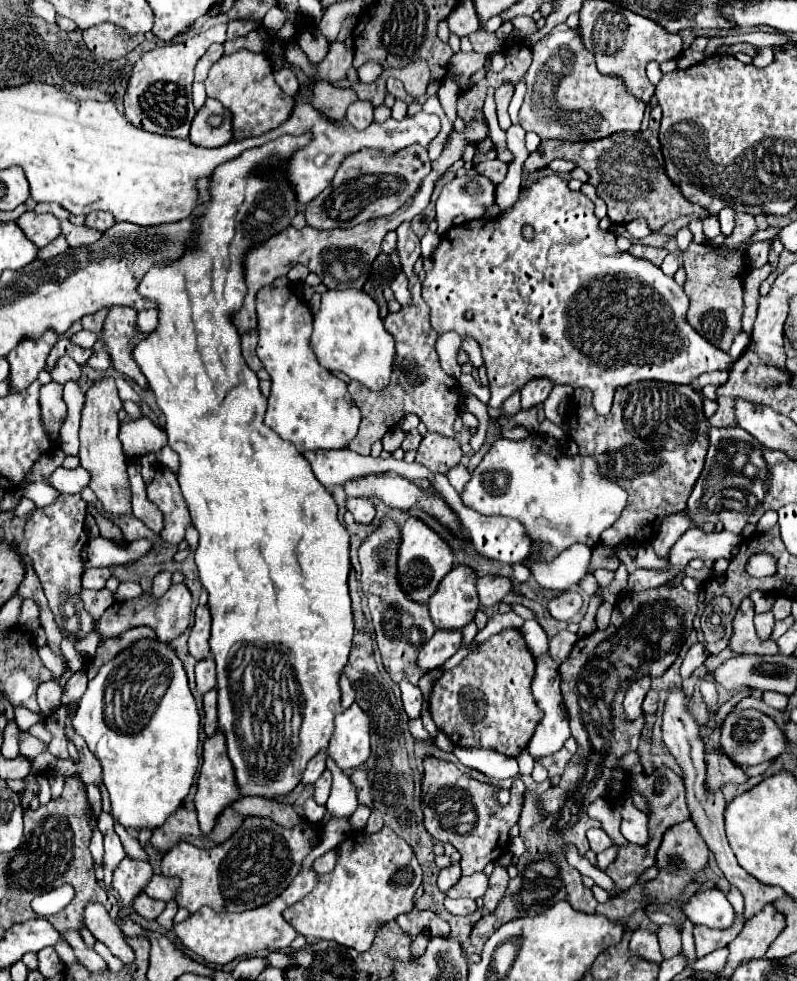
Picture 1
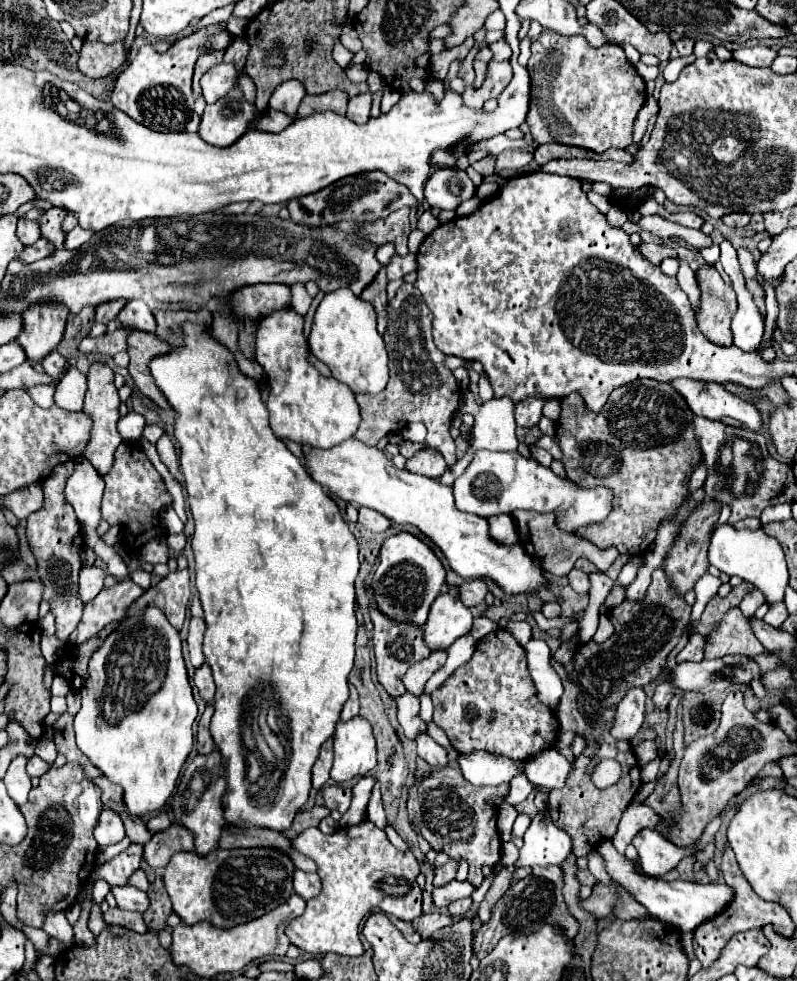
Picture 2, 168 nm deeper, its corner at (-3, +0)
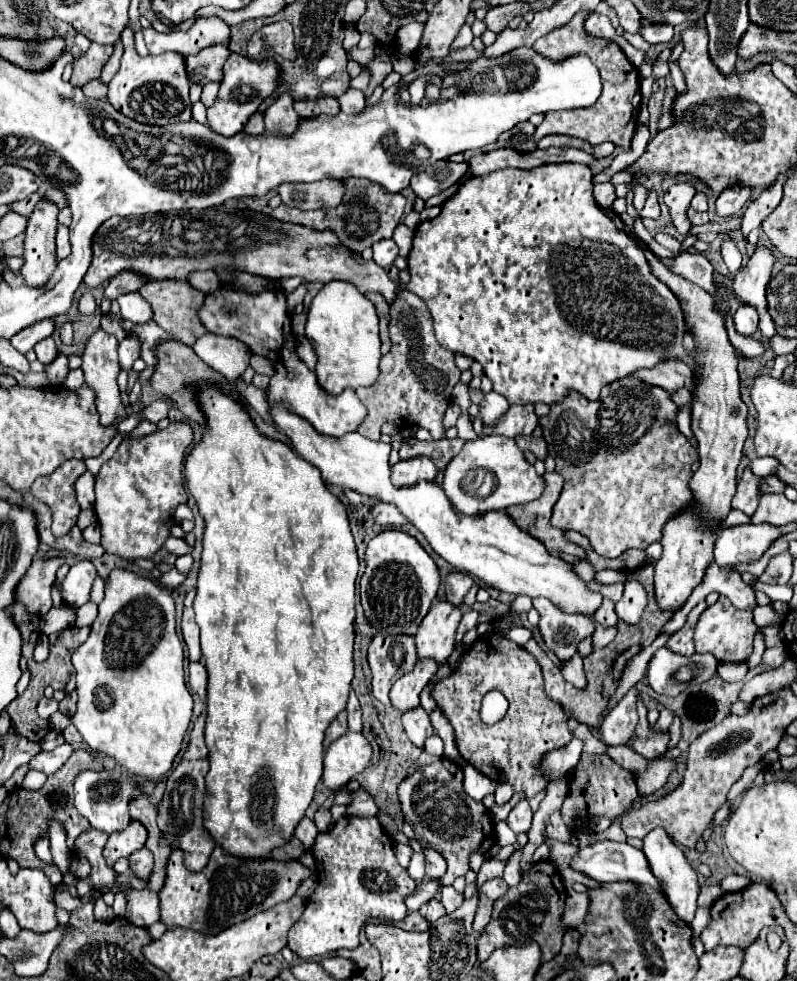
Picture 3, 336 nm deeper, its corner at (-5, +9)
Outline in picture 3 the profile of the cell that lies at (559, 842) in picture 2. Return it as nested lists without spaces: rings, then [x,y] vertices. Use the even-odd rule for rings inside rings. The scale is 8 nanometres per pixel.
[[[523,848],[515,850],[515,852],[511,854],[511,858],[507,860],[503,880],[505,880],[509,886],[519,884],[519,880],[521,880],[521,866],[519,866],[519,864],[521,864],[521,856],[523,856]]]

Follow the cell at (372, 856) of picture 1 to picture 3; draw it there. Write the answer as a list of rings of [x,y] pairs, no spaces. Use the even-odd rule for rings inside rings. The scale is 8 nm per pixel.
[[[345,816],[331,830],[319,832],[315,844],[311,846],[315,866],[319,872],[319,886],[309,896],[303,916],[289,930],[289,948],[301,958],[317,958],[339,948],[357,948],[359,930],[365,926],[367,918],[385,918],[385,920],[403,920],[409,910],[405,908],[405,896],[417,888],[417,882],[407,874],[407,870],[397,862],[393,852],[393,838],[387,836],[377,818],[357,818]]]

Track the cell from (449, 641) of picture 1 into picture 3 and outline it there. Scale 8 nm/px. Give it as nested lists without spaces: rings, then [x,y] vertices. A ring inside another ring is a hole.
[[[417,660],[413,672],[401,676],[393,688],[391,688],[391,704],[399,710],[411,710],[419,706],[419,694],[421,690],[429,684],[429,680],[433,678],[433,674],[437,672],[437,664],[433,664],[433,660]]]

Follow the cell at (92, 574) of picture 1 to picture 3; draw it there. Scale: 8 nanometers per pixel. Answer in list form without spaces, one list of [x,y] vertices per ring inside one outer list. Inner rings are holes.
[[[79,560],[71,566],[65,582],[63,582],[63,602],[79,608],[85,602],[89,602],[89,592],[93,586],[93,580],[97,576],[97,568],[91,560]]]

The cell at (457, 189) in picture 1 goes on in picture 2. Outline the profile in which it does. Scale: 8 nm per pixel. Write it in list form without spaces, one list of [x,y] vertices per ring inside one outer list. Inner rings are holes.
[[[437,169],[425,183],[425,201],[435,209],[457,209],[461,201],[467,201],[475,195],[475,187],[465,171],[461,169]]]

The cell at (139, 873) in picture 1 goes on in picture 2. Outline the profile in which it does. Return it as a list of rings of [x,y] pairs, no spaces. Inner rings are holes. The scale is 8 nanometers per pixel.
[[[131,843],[123,853],[115,855],[105,865],[93,869],[89,881],[103,879],[109,885],[125,885],[127,883],[127,877],[131,877],[131,873],[135,869],[139,869],[141,861],[143,861],[143,845]]]

